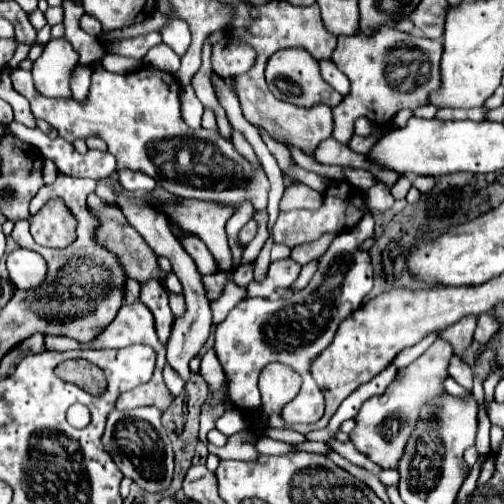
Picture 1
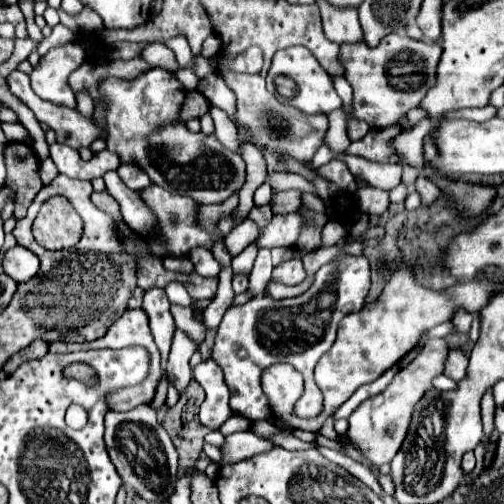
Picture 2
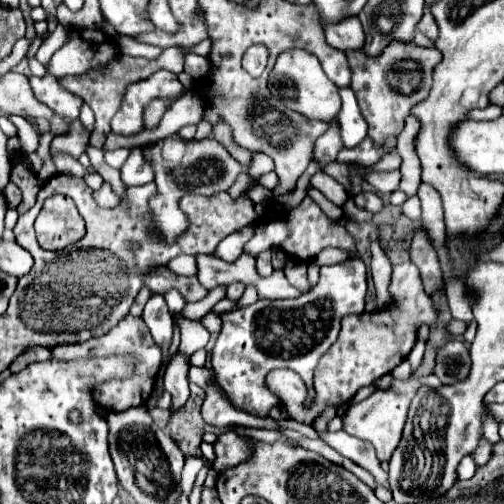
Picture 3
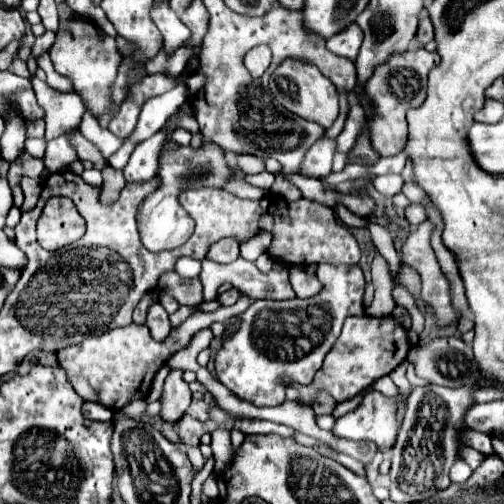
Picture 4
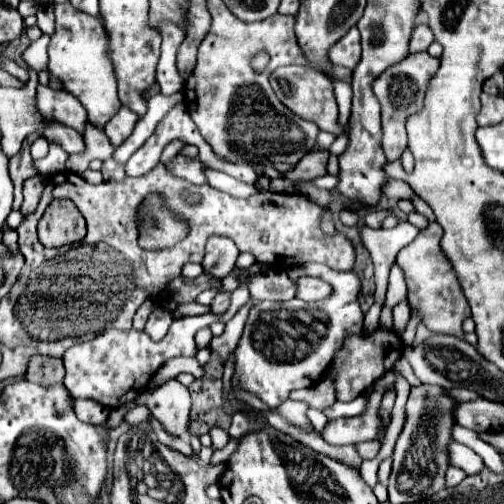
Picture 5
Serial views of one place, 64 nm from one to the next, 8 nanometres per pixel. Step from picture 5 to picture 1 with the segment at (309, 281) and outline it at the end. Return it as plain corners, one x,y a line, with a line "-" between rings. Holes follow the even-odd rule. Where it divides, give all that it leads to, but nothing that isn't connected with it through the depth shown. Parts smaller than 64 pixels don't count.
292,258
276,260
276,262
270,264
268,274
262,280
254,280
254,282
248,284
248,296
268,298
274,290
292,286
294,280
298,278
300,270
302,270
302,266
298,262
294,262

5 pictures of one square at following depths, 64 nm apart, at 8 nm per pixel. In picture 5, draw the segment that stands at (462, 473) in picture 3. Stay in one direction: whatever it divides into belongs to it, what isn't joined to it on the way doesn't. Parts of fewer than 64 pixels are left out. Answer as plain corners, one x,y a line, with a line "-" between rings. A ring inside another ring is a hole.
450,466
448,472
446,472
446,484
448,484
448,488
458,486
464,478
466,478
466,472
460,470
460,468
456,468
456,466

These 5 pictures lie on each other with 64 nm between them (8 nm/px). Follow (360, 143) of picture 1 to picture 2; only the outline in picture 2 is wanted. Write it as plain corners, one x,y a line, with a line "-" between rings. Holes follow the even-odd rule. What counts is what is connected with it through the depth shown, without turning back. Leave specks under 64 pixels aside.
390,128
386,130
370,130
364,138
352,142
348,146
348,154
356,154
356,156
364,156
366,160
372,160
372,162
386,162
390,158
390,152
388,152
388,140
392,138
394,134
390,132

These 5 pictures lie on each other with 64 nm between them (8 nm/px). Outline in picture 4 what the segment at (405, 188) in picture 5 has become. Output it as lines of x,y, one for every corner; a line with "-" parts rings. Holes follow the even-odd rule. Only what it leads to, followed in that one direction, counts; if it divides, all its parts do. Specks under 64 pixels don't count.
400,174
376,176
372,184
374,184
374,188
376,188
380,194
384,194
384,196
388,196
388,198
392,198
394,194
398,194
398,192
402,190
402,178
400,178

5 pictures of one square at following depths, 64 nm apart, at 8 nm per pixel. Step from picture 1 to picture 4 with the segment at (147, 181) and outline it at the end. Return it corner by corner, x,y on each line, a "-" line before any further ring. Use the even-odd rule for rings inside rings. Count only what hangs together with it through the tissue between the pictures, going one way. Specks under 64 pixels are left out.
160,130
156,136
140,142
134,148
128,164
122,170
126,182
144,182
144,180
150,180
156,176
158,156
160,156
164,140
166,140
166,134
164,134
164,130

